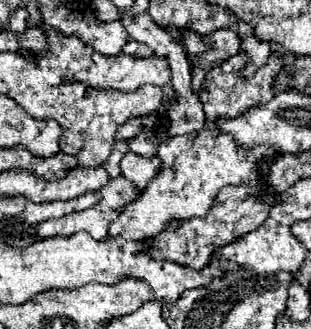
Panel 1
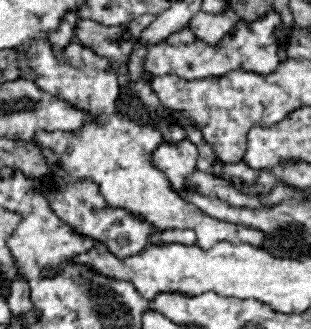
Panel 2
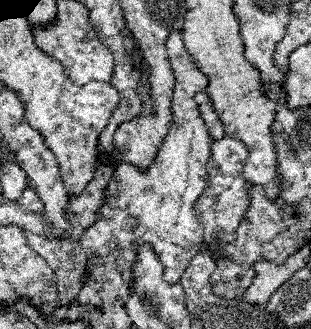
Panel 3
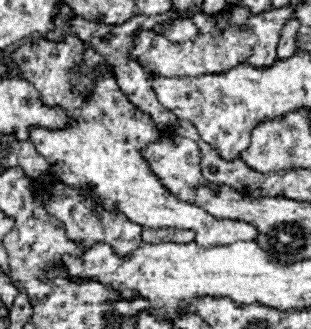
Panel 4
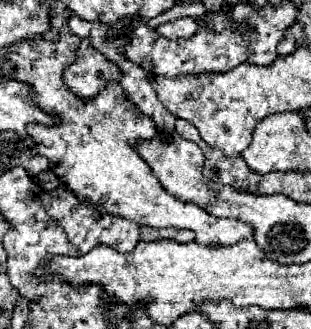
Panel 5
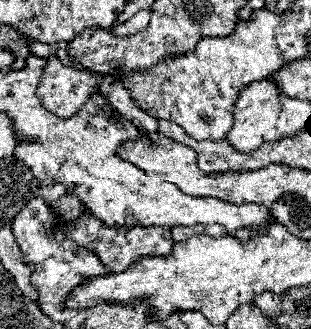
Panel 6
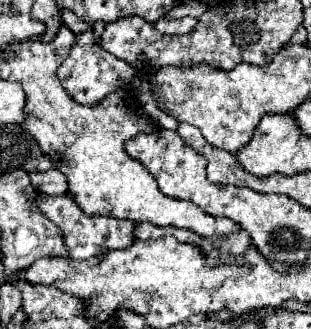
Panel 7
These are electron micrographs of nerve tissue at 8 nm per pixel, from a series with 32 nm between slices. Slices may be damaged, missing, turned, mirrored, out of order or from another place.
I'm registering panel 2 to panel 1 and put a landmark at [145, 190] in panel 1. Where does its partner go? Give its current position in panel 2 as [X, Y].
[171, 180]

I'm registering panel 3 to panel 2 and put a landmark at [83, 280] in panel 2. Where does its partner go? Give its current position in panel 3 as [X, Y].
[285, 176]

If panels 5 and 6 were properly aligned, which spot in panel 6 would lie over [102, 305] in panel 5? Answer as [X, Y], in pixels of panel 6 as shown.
[157, 311]

